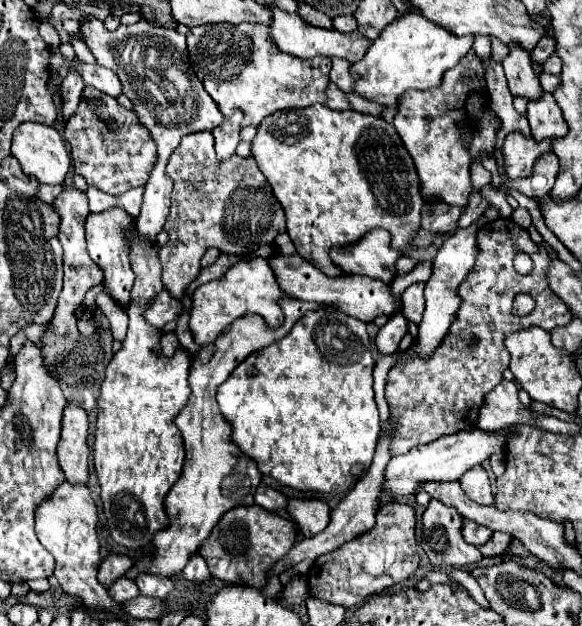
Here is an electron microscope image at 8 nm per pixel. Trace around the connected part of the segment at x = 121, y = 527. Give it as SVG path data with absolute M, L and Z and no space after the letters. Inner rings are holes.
M135 232L129 236L131 240L131 266L135 272L135 284L131 290L131 306L129 314L129 330L123 342L123 348L113 356L105 370L105 380L101 384L99 396L99 416L97 416L97 430L95 430L95 446L93 446L93 462L97 470L97 478L101 484L101 500L103 510L107 516L111 538L127 548L141 548L149 546L155 532L167 528L165 516L165 494L171 490L175 480L181 474L185 462L185 448L179 428L175 426L175 416L185 408L189 400L189 368L191 368L191 354L179 346L173 356L161 354L161 338L165 336L163 330L145 322L145 310L151 306L151 300L163 290L161 282L161 264L157 258L157 248L151 248L143 242L143 238Z

